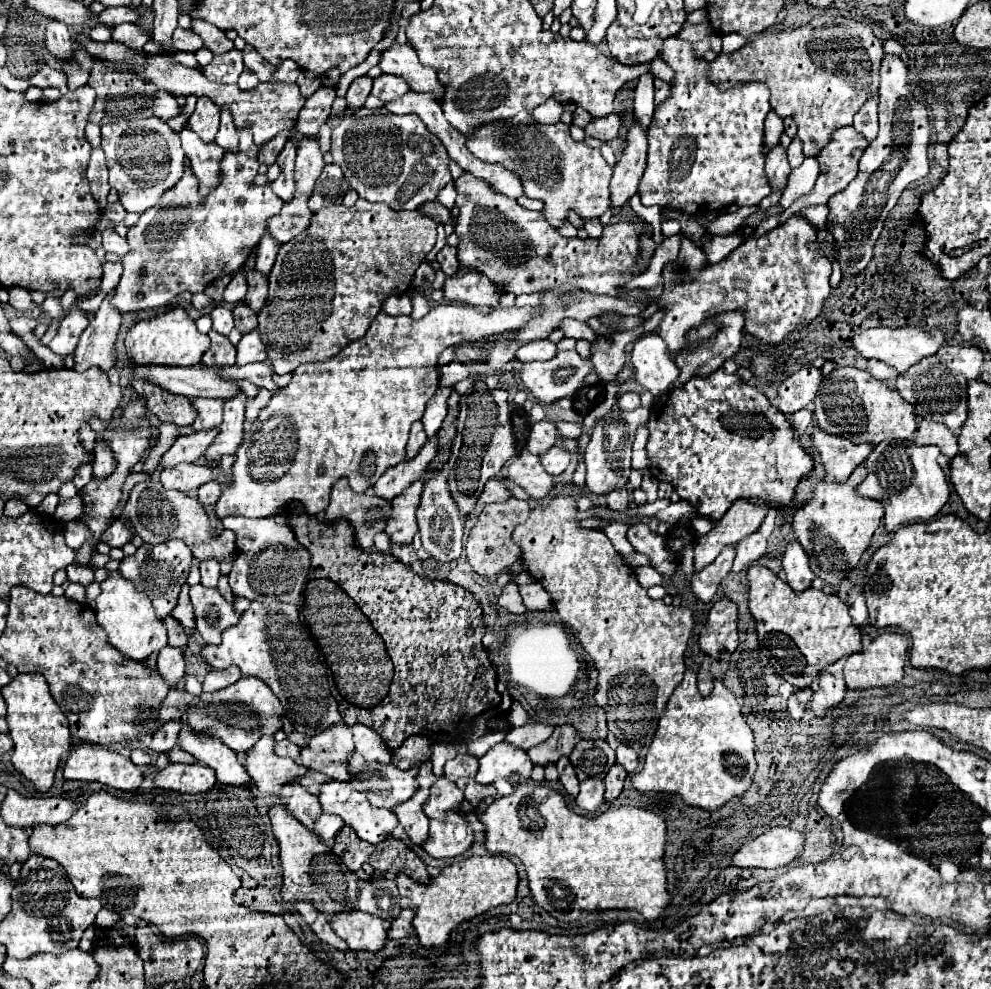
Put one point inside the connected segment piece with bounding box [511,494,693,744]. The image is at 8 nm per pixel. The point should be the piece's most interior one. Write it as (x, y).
(637, 644)

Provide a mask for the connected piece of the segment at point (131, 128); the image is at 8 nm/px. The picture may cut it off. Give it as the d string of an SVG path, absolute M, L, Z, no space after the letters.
M159 118L103 124L101 138L107 154L109 184L119 192L119 200L127 212L145 212L155 206L161 194L183 174L185 154L179 146L179 136Z

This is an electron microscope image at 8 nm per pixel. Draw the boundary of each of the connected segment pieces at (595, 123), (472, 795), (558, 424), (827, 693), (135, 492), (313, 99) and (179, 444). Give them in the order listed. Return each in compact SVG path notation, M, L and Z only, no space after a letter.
M613 112L607 118L595 118L595 120L591 120L583 130L585 130L587 136L599 138L599 140L613 140L613 138L617 138L619 126L621 126L621 118Z
M471 776L471 778L459 778L455 784L465 792L465 798L467 798L473 806L477 806L479 800L483 800L483 798L489 798L489 796L495 796L495 794L497 794L497 790L495 790L493 786L479 784L479 782L475 782L473 776Z
M553 420L553 424L559 430L559 434L565 436L565 438L577 438L577 436L581 436L581 426L579 424L565 422L565 420Z
M821 672L817 676L817 690L813 692L813 698L809 700L811 710L817 716L825 716L829 708L843 704L845 690L847 690L847 686L845 686L843 678L837 678L829 672Z
M147 480L147 482L135 484L135 488L131 490L125 502L121 518L133 526L135 534L139 534L143 542L159 544L159 542L169 542L175 538L183 540L191 548L195 560L207 560L207 558L223 560L235 550L235 534L231 530L221 530L219 534L215 534L211 530L211 520L205 508L199 504L195 496L175 492L175 490L169 492L161 486L161 482Z
M321 86L319 90L315 90L305 106L299 112L297 118L297 132L301 136L317 136L319 126L327 120L327 116L331 114L331 104L335 100L335 90Z
M211 428L211 430L201 430L195 434L177 438L175 444L163 454L161 466L177 466L179 462L201 462L205 450L211 446L217 434L219 434L219 428Z

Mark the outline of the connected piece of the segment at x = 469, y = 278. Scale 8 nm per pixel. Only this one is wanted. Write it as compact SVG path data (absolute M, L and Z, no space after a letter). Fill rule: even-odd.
M465 272L455 274L445 280L443 284L445 300L457 302L457 304L469 304L469 306L495 306L501 292L483 276L477 272Z

